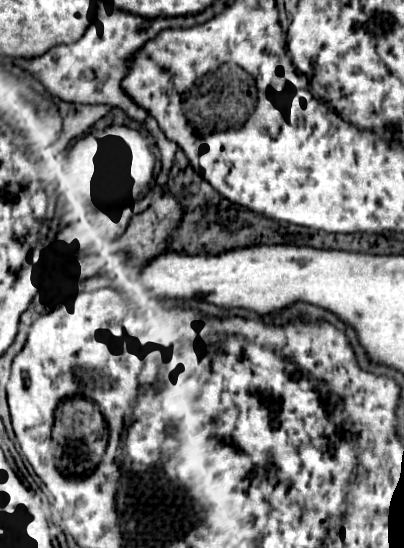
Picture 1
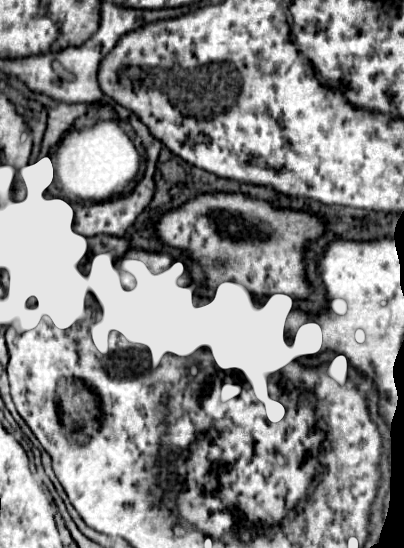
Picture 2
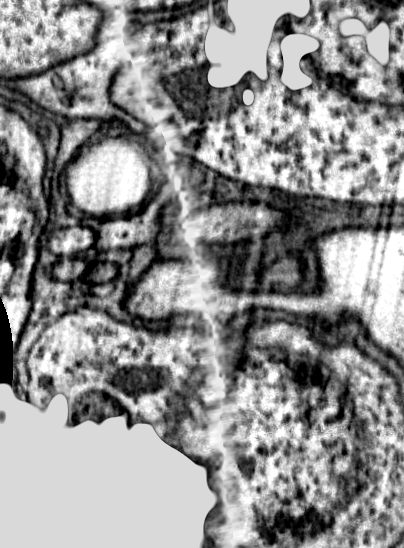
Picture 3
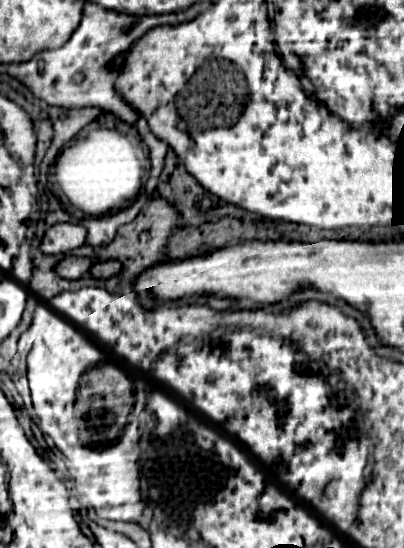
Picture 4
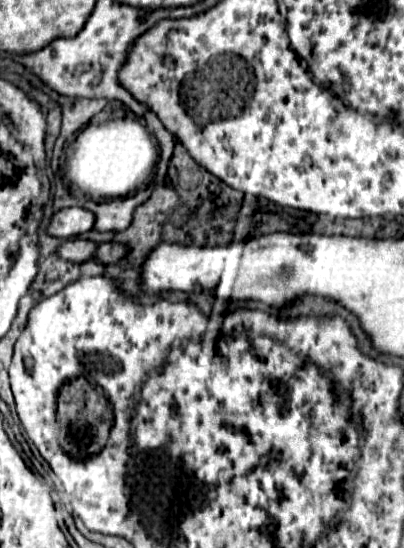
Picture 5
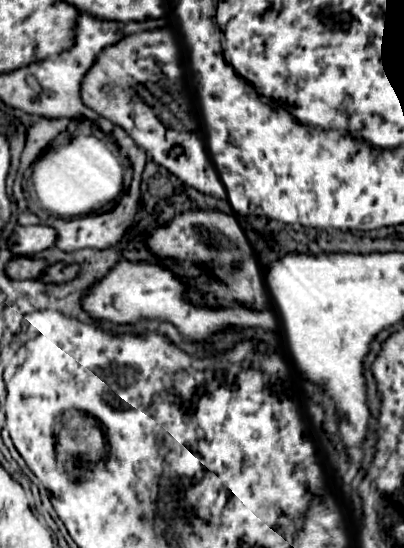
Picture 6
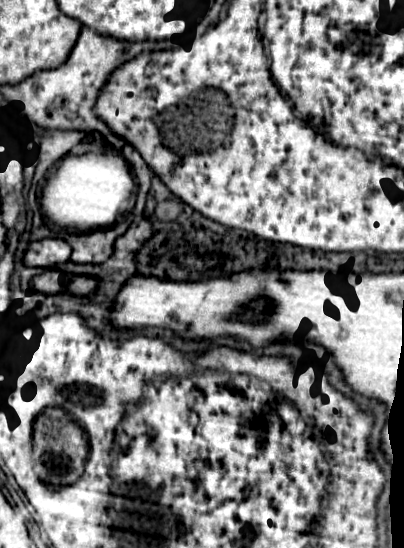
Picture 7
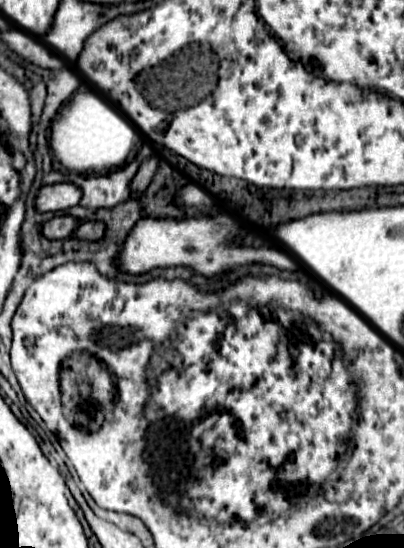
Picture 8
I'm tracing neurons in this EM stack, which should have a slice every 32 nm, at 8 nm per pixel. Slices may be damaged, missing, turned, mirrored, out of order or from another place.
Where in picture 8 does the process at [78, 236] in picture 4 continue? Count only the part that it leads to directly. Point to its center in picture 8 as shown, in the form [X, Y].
[58, 197]

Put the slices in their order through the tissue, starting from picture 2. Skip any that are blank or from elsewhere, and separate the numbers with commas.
2, 6, 3, 8, 7, 5, 1, 4

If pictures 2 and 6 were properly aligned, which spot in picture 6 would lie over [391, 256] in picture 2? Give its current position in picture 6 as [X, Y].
[343, 272]

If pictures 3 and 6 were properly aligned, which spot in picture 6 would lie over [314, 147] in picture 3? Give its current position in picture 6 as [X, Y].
[263, 170]

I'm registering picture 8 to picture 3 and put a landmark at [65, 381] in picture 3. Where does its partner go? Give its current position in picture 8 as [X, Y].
[49, 340]

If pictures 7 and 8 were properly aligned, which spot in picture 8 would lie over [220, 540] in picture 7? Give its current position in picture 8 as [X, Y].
[259, 468]

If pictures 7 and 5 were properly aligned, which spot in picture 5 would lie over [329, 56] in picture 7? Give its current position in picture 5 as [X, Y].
[346, 21]

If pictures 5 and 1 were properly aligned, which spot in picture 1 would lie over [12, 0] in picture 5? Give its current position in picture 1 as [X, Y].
[13, 5]

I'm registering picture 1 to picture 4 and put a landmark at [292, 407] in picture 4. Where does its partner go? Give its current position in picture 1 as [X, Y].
[284, 410]

